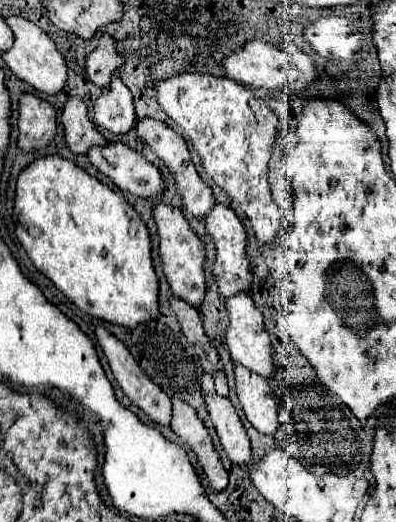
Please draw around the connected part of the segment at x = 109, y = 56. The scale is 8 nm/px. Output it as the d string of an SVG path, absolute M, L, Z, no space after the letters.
M103 35L99 39L99 47L87 55L87 77L101 89L107 89L113 75L117 75L123 67L123 55L119 55L115 39Z

